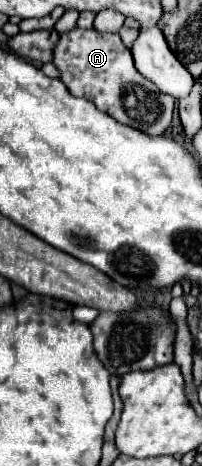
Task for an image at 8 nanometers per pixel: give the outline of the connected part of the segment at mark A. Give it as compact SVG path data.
M80 27L72 29L72 33L62 33L54 49L54 65L60 69L60 81L74 97L92 101L118 123L130 125L152 137L162 135L170 127L174 99L162 95L152 81L136 71L132 53L124 47L120 35L102 35L94 29L86 31Z

